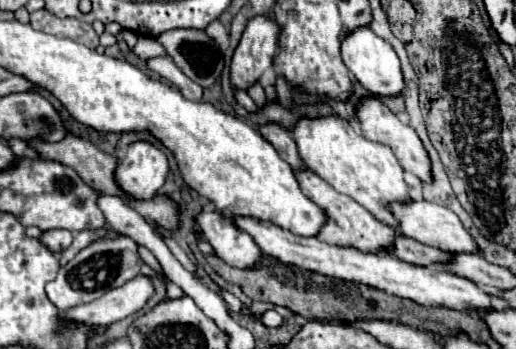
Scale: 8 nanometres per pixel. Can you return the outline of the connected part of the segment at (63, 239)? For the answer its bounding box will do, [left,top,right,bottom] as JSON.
[40,229,74,253]

